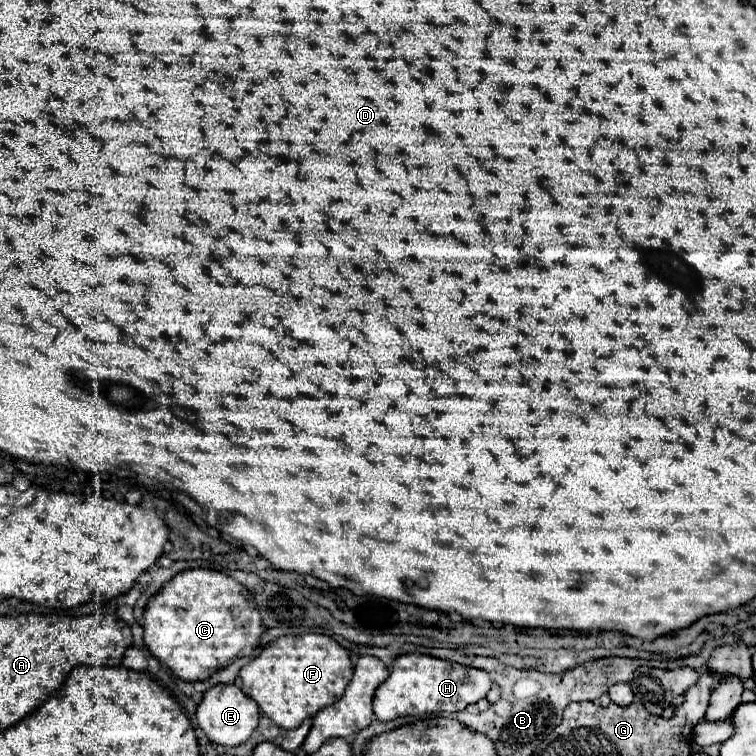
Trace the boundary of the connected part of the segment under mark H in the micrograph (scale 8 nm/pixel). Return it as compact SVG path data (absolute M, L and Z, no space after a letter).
M402 654L394 660L388 680L382 682L374 694L374 714L378 720L394 720L400 716L420 716L430 712L460 712L486 698L490 688L492 678L486 670L426 654Z

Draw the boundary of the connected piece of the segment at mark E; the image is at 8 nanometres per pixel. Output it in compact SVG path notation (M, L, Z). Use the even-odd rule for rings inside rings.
M216 684L210 690L204 692L202 702L196 708L196 720L198 726L204 730L210 742L224 744L224 746L238 746L250 738L254 728L258 726L260 710L258 704L244 696L244 692L234 684Z

